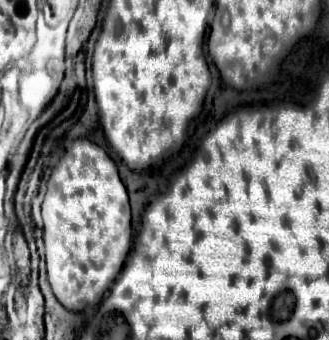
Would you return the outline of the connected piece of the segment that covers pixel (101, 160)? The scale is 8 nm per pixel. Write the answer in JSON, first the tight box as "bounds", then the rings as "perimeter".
{"bounds":[43,138,133,312],"perimeter":[[[77,138],[55,166],[43,200],[47,278],[57,300],[73,312],[99,304],[119,274],[133,239],[127,190],[109,154],[87,138]]]}

